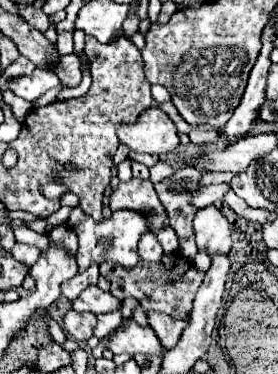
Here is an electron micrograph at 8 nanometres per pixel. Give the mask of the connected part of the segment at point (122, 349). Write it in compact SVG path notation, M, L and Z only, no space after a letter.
M123 305L121 313L123 313L123 321L119 331L115 331L109 341L107 341L107 349L113 353L143 353L143 355L161 355L163 347L155 335L155 331L151 327L141 327L137 325L137 321L131 317L131 309L133 305Z

